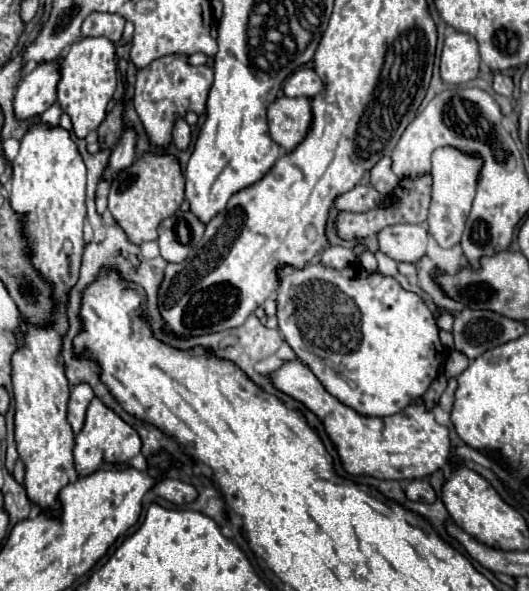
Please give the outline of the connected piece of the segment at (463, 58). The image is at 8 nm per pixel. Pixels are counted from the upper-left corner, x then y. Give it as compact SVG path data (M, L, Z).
M467 33L447 35L441 53L441 79L447 85L461 85L479 73L479 43Z

